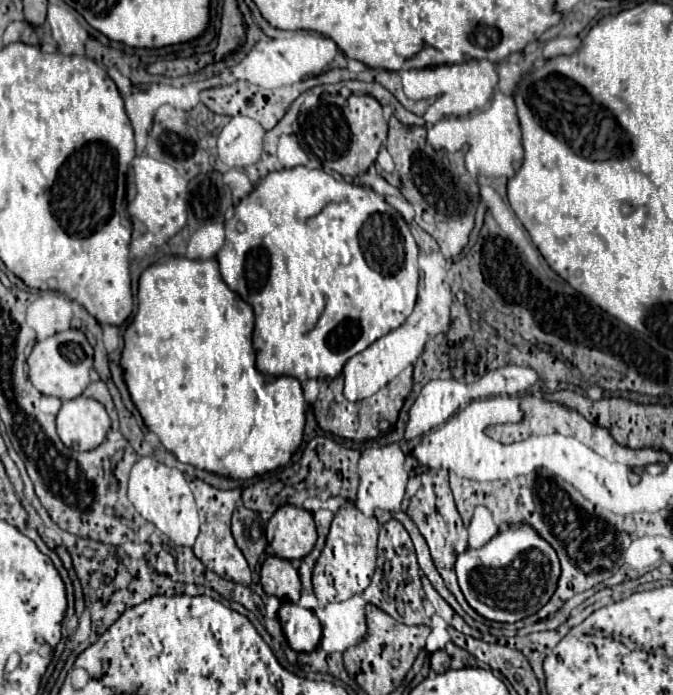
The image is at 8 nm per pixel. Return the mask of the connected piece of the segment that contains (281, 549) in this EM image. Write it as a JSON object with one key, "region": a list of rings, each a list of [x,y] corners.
{"region":[[[293,505],[279,507],[267,523],[267,541],[277,557],[303,559],[317,541],[313,515]]]}

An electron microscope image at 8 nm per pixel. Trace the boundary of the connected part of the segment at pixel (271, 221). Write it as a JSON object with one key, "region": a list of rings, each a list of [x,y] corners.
{"region":[[[299,165],[293,169],[281,169],[281,171],[275,171],[275,175],[263,177],[257,183],[257,187],[235,207],[235,215],[225,223],[225,231],[227,231],[227,241],[217,253],[219,269],[223,275],[223,281],[241,299],[245,299],[255,311],[253,349],[257,353],[257,369],[265,375],[291,375],[291,377],[297,377],[299,381],[335,377],[341,373],[343,365],[353,355],[361,353],[363,349],[367,349],[371,343],[375,343],[379,337],[387,335],[389,331],[401,327],[407,321],[407,317],[413,313],[413,307],[417,303],[417,289],[419,289],[419,267],[417,267],[419,247],[405,219],[395,209],[391,209],[391,205],[383,197],[379,197],[371,187],[359,187],[359,185],[347,183],[339,174],[325,173],[323,169],[309,169],[305,165]]]}

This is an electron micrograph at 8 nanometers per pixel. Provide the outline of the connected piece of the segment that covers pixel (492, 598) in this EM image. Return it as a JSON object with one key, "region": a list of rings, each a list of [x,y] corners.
{"region":[[[529,525],[507,529],[481,549],[467,549],[457,557],[455,571],[467,603],[485,619],[499,623],[515,623],[537,613],[551,599],[561,573],[557,553]]]}

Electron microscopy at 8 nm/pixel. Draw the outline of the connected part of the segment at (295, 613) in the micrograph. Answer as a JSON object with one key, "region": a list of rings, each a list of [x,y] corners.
{"region":[[[283,603],[279,609],[279,621],[289,645],[295,651],[313,651],[321,641],[321,623],[317,615],[295,603]]]}

